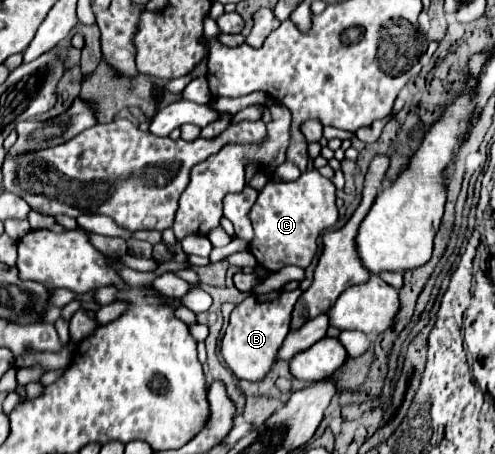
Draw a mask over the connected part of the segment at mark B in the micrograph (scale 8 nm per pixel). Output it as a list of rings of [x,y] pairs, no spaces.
[[[301,289],[275,291],[269,295],[251,293],[233,309],[225,335],[221,339],[221,357],[237,379],[261,381],[267,377],[267,373],[275,365],[275,353],[279,353],[279,345],[283,345],[289,333],[291,311],[301,293]]]

